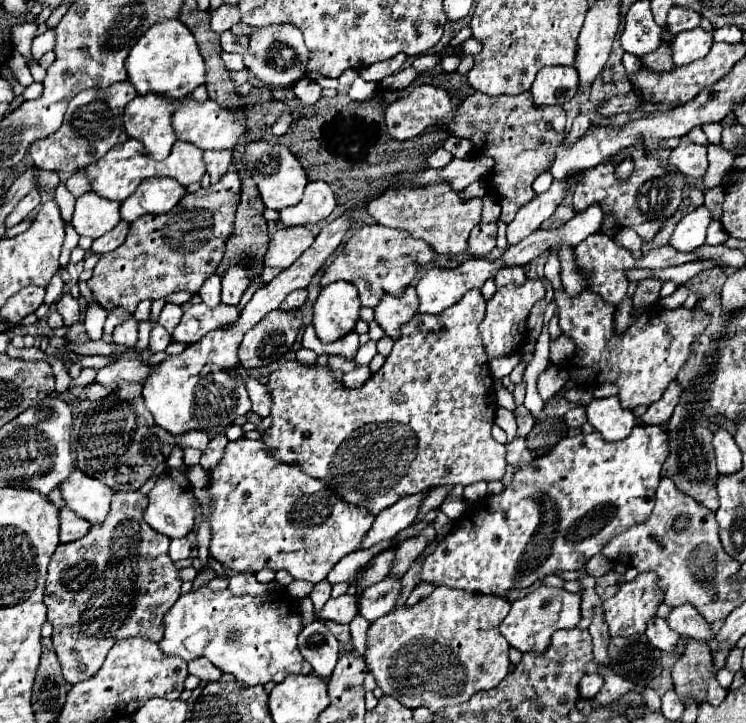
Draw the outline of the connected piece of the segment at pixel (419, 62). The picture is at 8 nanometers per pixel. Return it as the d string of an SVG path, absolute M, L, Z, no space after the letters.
M422 54L422 56L414 58L412 66L414 66L418 72L426 72L426 70L434 68L434 64L436 64L438 60L440 60L440 56L438 56L438 54Z

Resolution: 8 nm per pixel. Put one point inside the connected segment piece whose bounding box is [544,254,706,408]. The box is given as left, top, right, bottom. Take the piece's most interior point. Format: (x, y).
(642, 362)

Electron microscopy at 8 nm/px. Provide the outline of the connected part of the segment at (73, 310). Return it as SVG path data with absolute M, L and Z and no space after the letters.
M62 294L62 298L56 302L56 310L62 314L66 328L80 322L80 304L76 298L72 298L72 294Z

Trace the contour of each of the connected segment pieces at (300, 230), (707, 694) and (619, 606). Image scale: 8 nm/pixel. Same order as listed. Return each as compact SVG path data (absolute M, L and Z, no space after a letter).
M306 226L282 228L274 232L268 242L264 266L278 266L286 270L304 250L312 246L312 242L314 242L314 234Z
M688 640L684 654L672 668L672 678L680 700L690 694L698 704L704 698L708 704L720 704L726 698L726 690L710 672L710 650L698 640Z
M642 572L638 574L632 582L626 582L616 596L610 600L604 600L604 622L610 628L610 636L634 636L634 634L644 634L646 624L650 618L656 616L658 606L664 602L662 598L662 588L658 586L658 576L654 572Z

